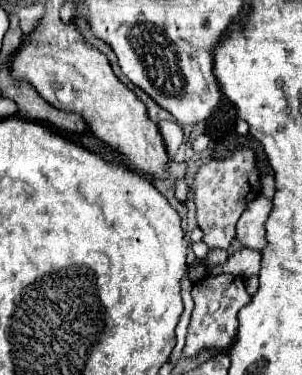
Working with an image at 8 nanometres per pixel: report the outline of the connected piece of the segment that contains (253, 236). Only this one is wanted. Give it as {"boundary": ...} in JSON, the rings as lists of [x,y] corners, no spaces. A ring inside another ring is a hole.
{"boundary":[[[258,195],[242,213],[238,221],[238,239],[244,243],[244,247],[254,247],[262,251],[262,245],[266,245],[264,237],[264,223],[272,211],[272,201],[264,195]]]}

